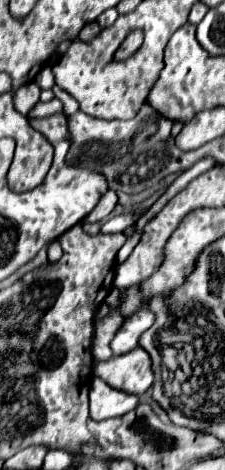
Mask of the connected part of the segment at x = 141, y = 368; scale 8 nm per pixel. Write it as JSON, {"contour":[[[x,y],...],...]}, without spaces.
{"contour":[[[140,346],[124,356],[98,362],[94,374],[108,386],[136,396],[144,394],[152,386],[152,362],[148,352]]]}

